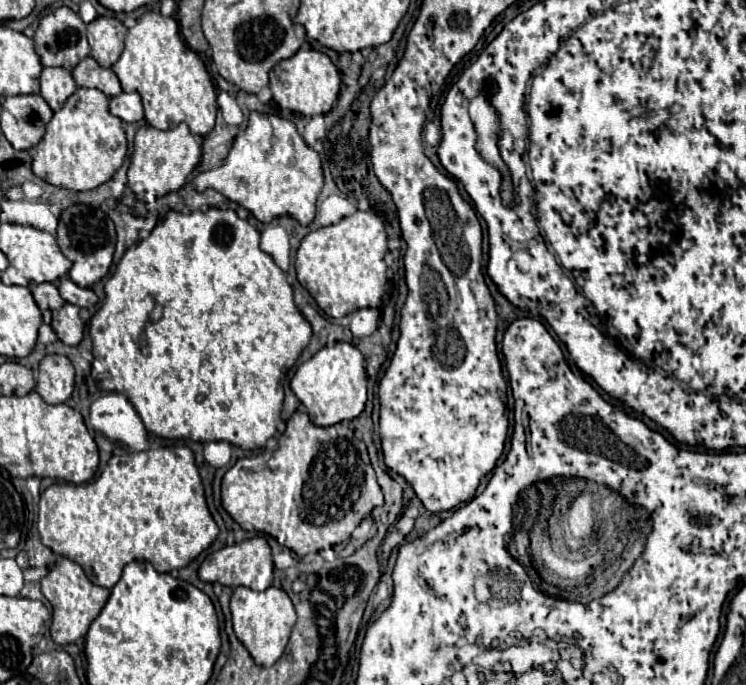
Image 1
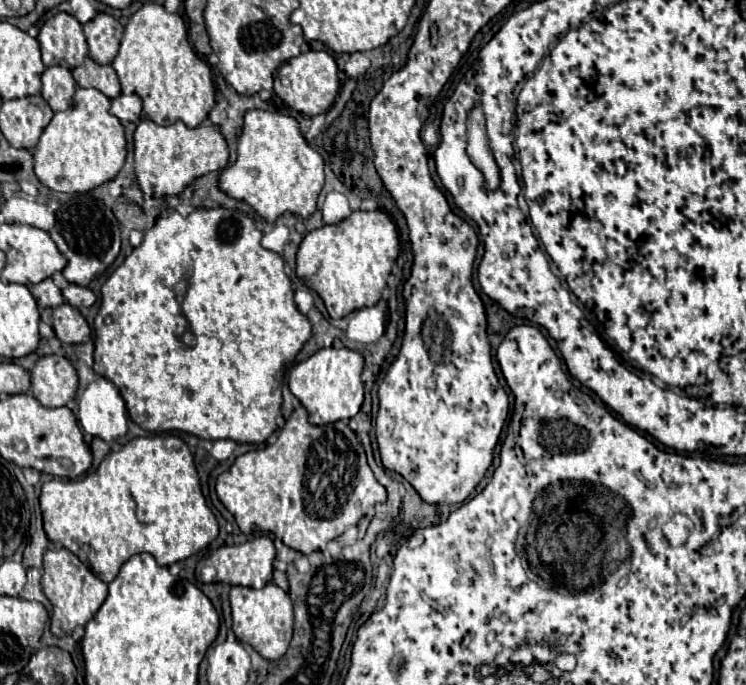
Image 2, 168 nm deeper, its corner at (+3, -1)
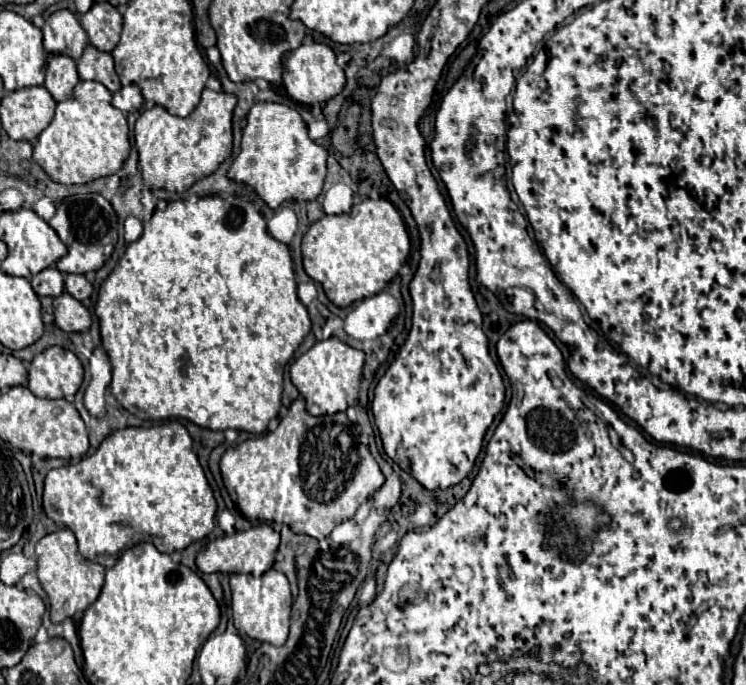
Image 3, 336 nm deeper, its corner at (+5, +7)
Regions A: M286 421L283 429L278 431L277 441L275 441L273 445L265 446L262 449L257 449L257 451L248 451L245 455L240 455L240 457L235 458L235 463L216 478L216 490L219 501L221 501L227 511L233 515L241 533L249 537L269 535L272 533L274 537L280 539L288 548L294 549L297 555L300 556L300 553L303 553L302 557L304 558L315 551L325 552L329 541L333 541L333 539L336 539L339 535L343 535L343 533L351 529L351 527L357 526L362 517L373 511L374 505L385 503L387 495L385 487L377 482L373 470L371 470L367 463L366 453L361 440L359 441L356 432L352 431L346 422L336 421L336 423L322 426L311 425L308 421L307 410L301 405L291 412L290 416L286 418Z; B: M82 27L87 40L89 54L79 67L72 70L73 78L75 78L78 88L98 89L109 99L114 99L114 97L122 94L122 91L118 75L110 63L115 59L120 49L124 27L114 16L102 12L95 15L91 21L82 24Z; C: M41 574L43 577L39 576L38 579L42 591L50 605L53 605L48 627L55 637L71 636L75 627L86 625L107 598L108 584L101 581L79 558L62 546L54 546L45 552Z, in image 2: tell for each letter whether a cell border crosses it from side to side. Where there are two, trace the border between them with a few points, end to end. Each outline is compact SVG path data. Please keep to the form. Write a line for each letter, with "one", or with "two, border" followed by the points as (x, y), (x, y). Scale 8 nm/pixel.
A: one
B: two, border (87, 56), (90, 56), (100, 64), (109, 64)
C: one

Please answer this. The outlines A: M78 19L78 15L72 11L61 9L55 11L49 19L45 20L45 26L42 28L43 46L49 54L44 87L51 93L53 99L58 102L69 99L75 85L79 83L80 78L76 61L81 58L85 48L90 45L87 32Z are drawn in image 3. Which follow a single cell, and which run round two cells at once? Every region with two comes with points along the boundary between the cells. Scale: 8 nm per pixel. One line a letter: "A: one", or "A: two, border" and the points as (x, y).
A: two, border (49, 55), (51, 53), (66, 54), (75, 61)

